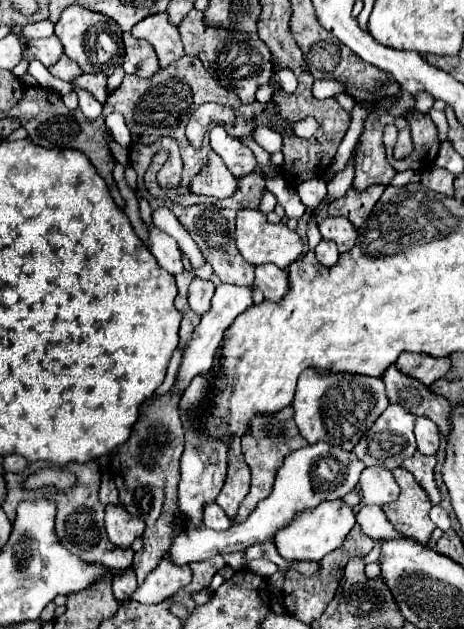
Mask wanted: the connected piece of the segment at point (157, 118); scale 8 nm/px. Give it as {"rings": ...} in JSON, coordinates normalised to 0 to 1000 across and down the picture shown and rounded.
{"rings":[[[392,91],[384,100],[375,100],[371,107],[358,107],[358,110],[345,110],[328,126],[302,126],[293,119],[272,119],[263,135],[228,157],[224,164],[224,183],[228,180],[241,180],[241,176],[254,176],[267,183],[267,192],[280,205],[280,215],[284,215],[284,224],[289,227],[310,227],[310,231],[323,231],[349,218],[371,218],[375,224],[384,224],[388,231],[388,240],[392,240],[392,253],[397,253],[397,266],[392,266],[392,285],[390,291],[379,302],[353,302],[343,299],[336,280],[345,266],[358,259],[362,253],[362,243],[358,240],[345,240],[336,243],[328,262],[319,266],[310,280],[313,296],[332,313],[360,313],[364,316],[377,316],[392,307],[407,304],[405,285],[418,281],[418,262],[440,262],[444,259],[444,246],[453,243],[453,227],[448,221],[435,224],[435,234],[431,237],[418,237],[401,215],[397,215],[397,202],[405,196],[405,186],[414,183],[418,173],[427,173],[427,167],[440,167],[440,164],[474,164],[474,167],[487,167],[487,170],[504,170],[513,164],[522,164],[504,148],[496,145],[483,145],[483,138],[474,138],[461,122],[440,110],[440,103],[431,100],[431,94],[422,91]]]}

